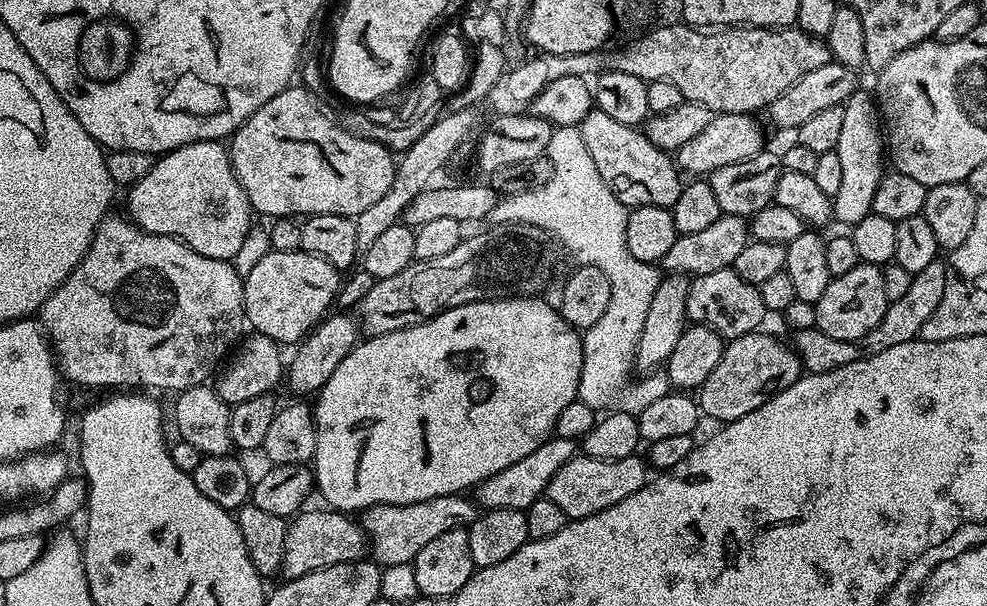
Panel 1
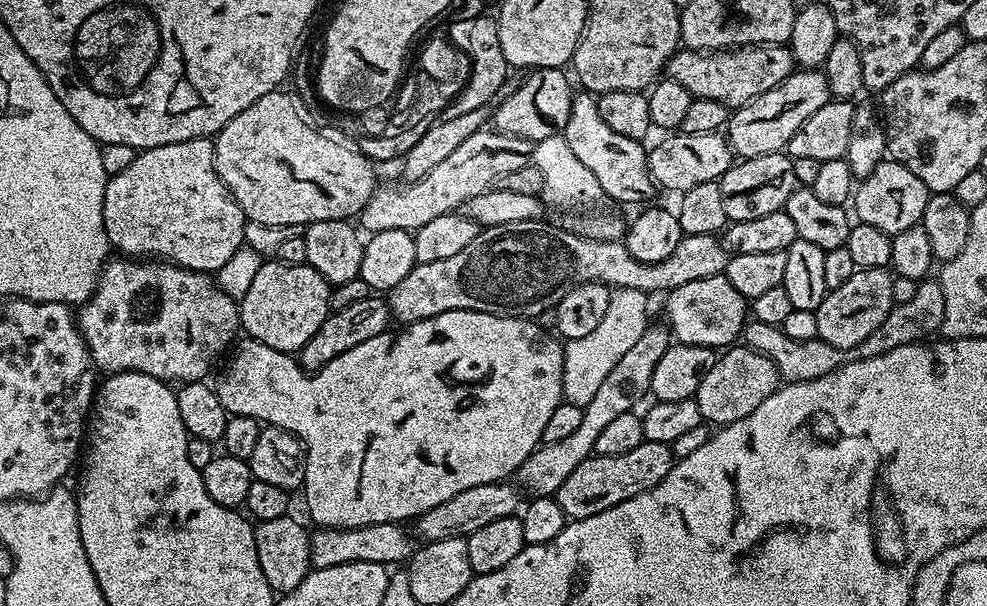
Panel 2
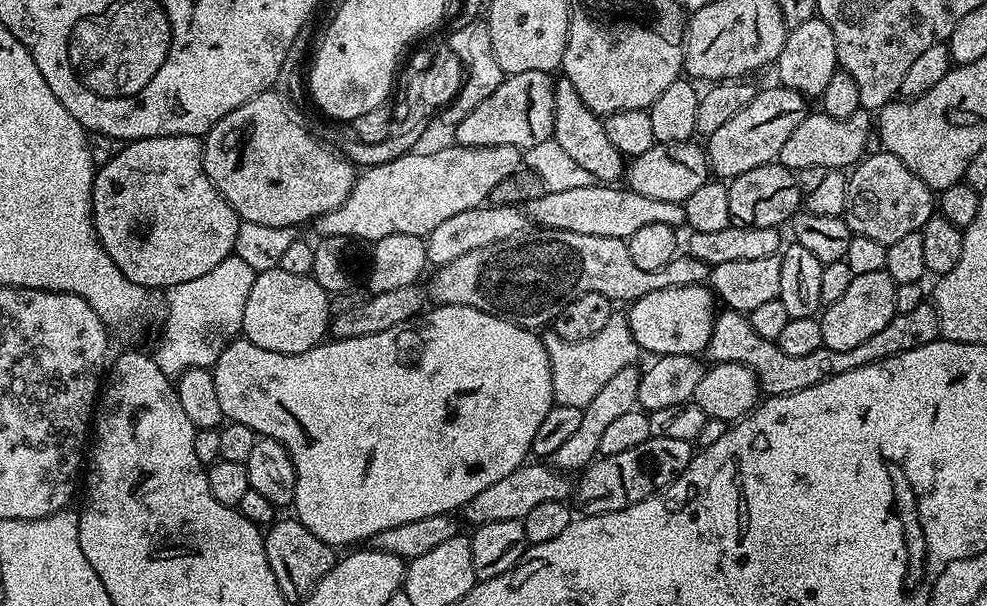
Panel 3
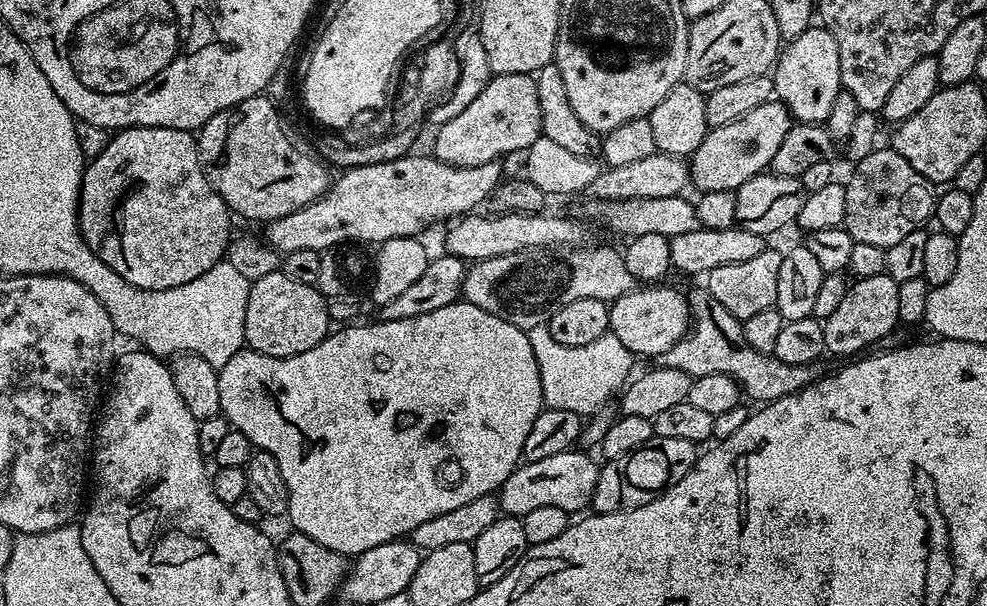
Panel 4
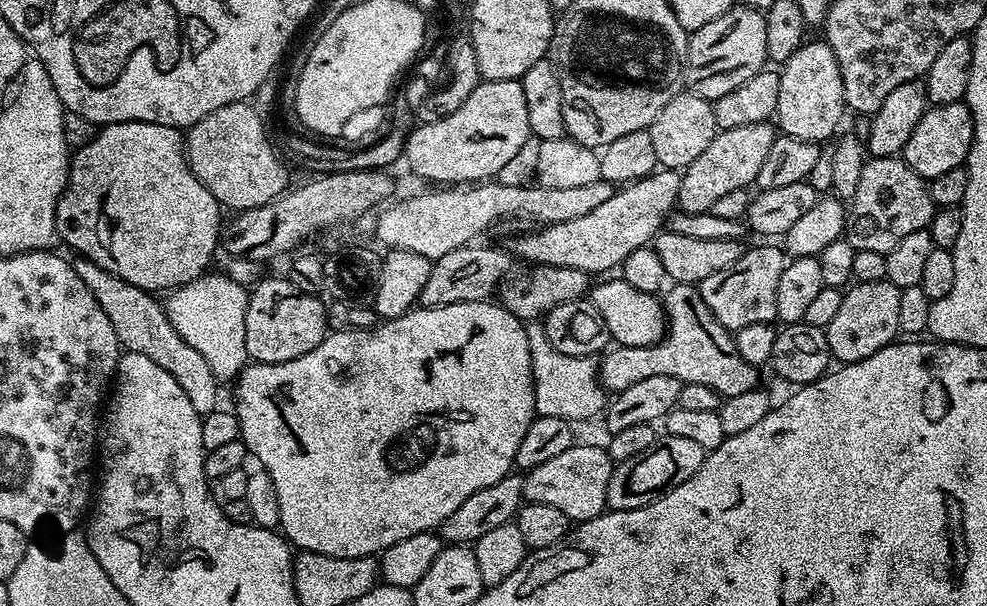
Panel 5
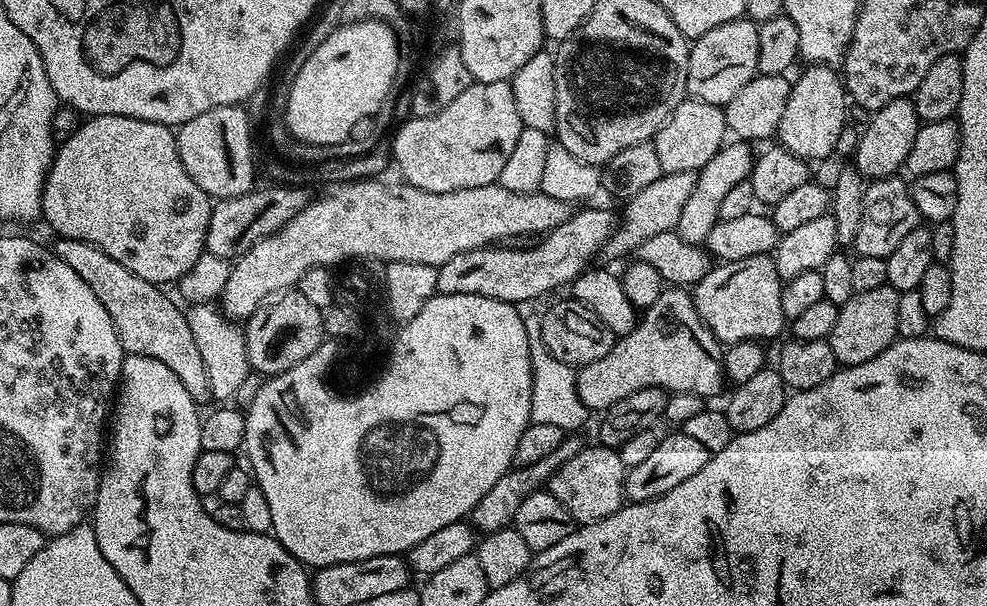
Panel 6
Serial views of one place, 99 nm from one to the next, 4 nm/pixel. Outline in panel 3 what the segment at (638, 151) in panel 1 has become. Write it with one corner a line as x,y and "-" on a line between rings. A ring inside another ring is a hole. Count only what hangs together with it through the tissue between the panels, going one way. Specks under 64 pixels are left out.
560,78
554,84
554,126
552,127
552,139
582,166
582,170
590,170
593,181
616,182
625,175
626,160
620,155
614,146
610,146
610,138
606,138
604,121
596,113
591,112
578,98
578,90
574,90
573,84
566,79

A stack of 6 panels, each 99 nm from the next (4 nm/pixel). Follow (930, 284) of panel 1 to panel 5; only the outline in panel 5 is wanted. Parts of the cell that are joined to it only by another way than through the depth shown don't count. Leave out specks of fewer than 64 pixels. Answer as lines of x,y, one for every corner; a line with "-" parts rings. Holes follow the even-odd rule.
673,283
663,293
662,303
666,317
666,331
660,343
650,346
626,346
625,348
616,346
603,353
604,361
601,359
598,367
600,383
604,385
605,393
615,394
627,390
629,386
642,382
642,378
655,378
658,374
670,374
670,378
678,378
681,384
710,386
710,390
714,390
722,398
734,394
746,394
746,390
754,390
758,387
761,381
759,374
756,373
759,372
757,365
746,362
740,357
735,335
724,328
722,322
714,318
714,314
710,314
710,306
706,306
697,285

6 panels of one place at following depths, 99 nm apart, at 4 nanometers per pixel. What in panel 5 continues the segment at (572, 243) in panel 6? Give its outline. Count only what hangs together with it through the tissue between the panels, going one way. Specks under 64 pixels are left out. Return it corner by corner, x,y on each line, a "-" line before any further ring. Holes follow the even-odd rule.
479,244
464,245
450,250
433,261
429,281
422,288
418,302
424,308
456,305
458,302
480,301
491,297
499,284
511,273
514,258
509,251
497,251

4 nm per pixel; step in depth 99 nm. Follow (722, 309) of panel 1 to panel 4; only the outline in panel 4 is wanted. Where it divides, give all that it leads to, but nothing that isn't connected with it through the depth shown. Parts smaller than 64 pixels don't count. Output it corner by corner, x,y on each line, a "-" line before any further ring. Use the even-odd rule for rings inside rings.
640,286
627,292
622,298
611,301
608,310
608,327
614,335
637,357
658,358
666,354
688,332
692,323
692,311
687,295
676,288
664,286

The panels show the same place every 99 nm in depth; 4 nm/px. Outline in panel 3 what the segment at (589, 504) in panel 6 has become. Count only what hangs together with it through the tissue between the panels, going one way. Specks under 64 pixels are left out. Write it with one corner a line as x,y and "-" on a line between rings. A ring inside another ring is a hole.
548,462
532,463
521,464
518,470
514,470
514,474
506,474
506,478
494,482
494,486
489,486
487,490
482,490
482,494
474,494
474,498
470,498
470,502
464,505
462,515
472,526
507,520
523,521
524,516
530,514
530,510
534,510
534,506
541,502
567,501
573,495
574,484
569,473
560,471

